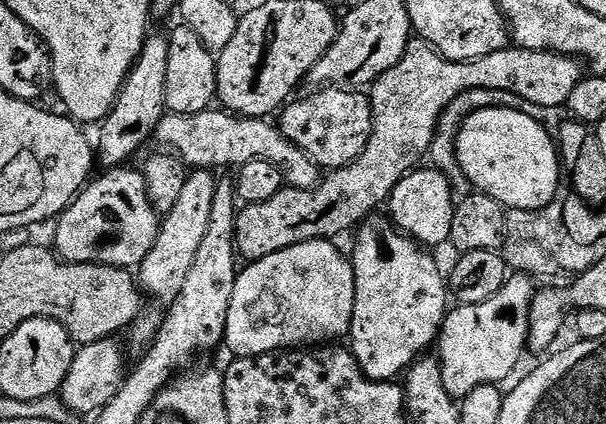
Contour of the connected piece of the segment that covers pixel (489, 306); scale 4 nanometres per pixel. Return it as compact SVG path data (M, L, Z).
M514 275L495 297L475 305L451 308L436 342L436 356L442 362L444 387L455 399L463 399L481 385L501 386L522 361L530 339L530 305L536 285L525 275Z

